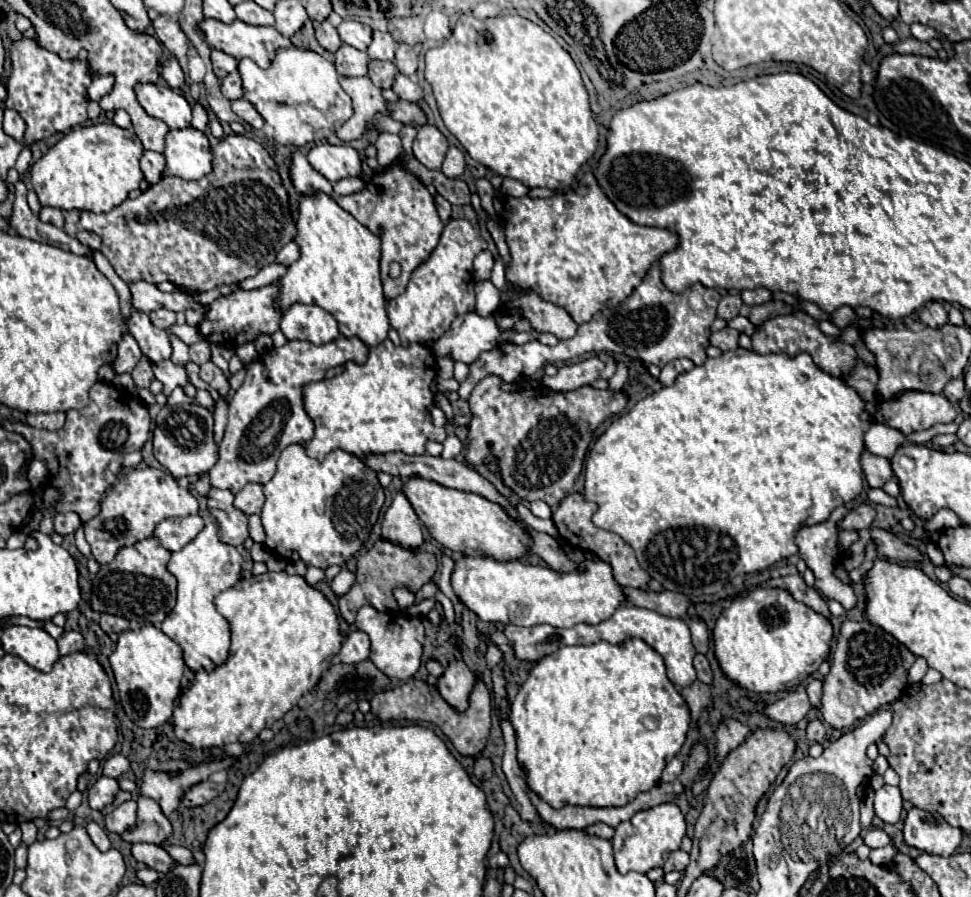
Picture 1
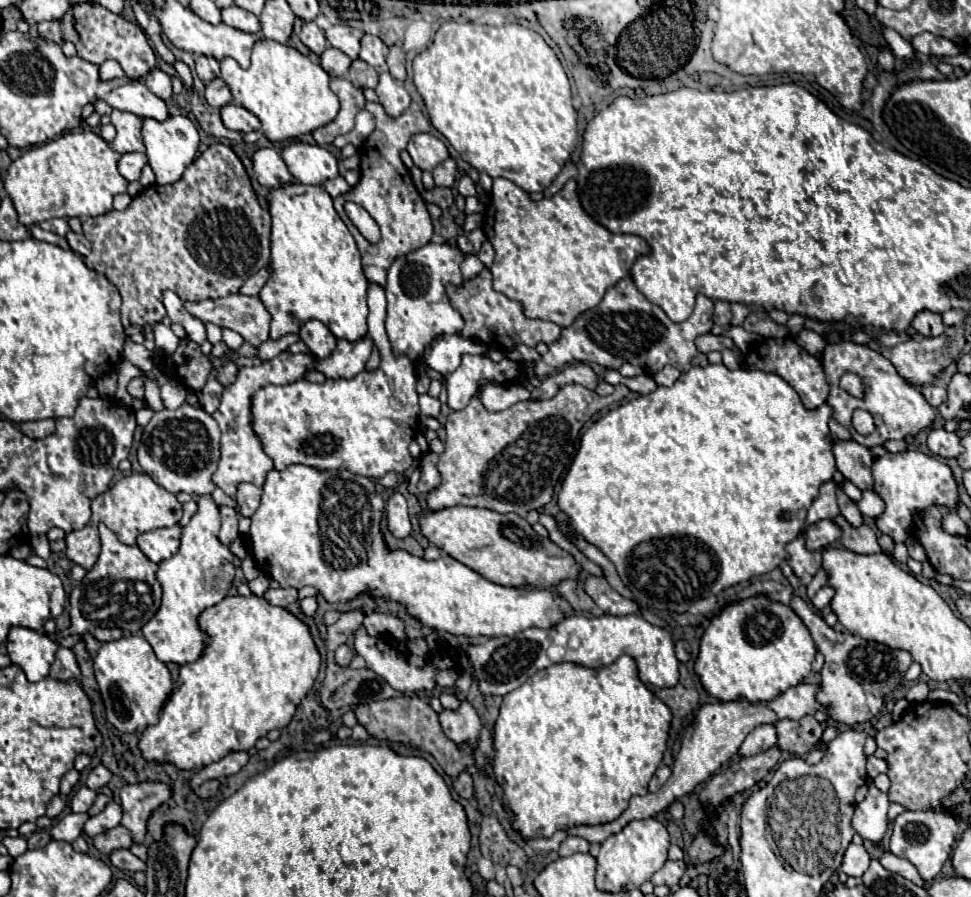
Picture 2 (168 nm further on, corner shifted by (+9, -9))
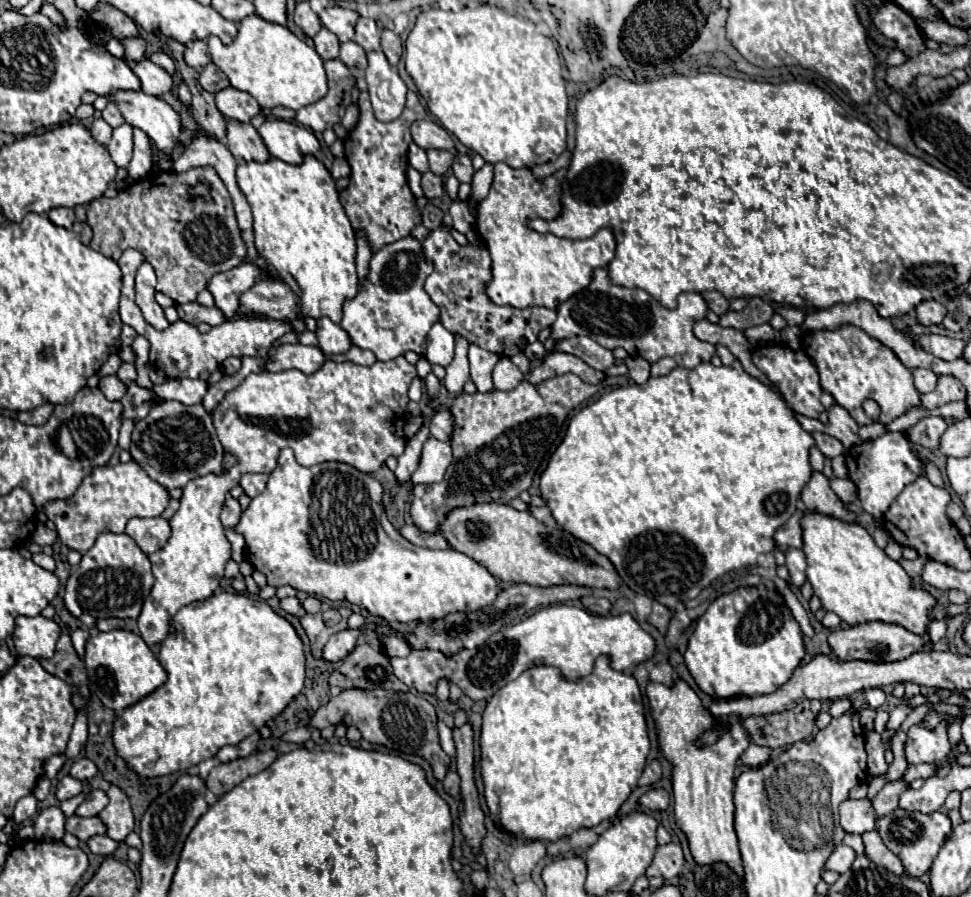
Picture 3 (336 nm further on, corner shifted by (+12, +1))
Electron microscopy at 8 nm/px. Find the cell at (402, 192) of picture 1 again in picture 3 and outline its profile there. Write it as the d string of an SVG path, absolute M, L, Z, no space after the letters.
M360 92L358 98L360 120L344 138L344 152L350 164L350 186L340 192L340 202L354 228L362 228L368 234L372 250L392 244L400 238L410 236L412 228L420 224L420 210L406 182L406 158L408 146L412 142L410 124L424 120L426 108L420 104L418 94L408 92L408 102L404 112L392 122L376 120L368 92Z

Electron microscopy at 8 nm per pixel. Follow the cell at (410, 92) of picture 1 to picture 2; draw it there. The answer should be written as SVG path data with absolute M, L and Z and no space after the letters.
M383 72L379 76L379 84L377 84L375 92L379 96L379 102L391 116L399 116L411 104L411 98L409 98L407 90L403 88L403 84L397 82L395 78L391 78L389 72Z

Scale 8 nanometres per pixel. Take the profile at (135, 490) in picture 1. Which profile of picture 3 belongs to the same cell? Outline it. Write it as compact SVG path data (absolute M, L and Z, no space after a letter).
M132 460L128 464L116 464L116 466L98 466L94 468L88 476L84 476L82 484L78 486L78 490L64 500L50 500L48 504L44 504L44 514L56 524L56 532L62 544L66 544L72 550L78 550L80 554L84 554L88 548L92 548L92 544L96 542L96 536L102 532L114 532L120 534L124 532L124 526L130 518L140 516L160 516L164 512L164 508L168 506L168 490L162 488L160 484L156 484L154 480L148 478L148 474Z

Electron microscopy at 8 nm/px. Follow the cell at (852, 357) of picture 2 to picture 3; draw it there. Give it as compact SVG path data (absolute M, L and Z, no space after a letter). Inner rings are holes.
M842 324L836 330L804 332L800 348L814 362L820 376L820 386L850 412L858 426L872 424L872 420L862 410L862 402L866 398L874 398L880 404L880 424L888 424L910 408L920 406L920 394L914 388L910 370L898 360L898 356L888 346L884 346L880 340L872 338L854 324ZM854 338L858 338L858 352L854 352Z

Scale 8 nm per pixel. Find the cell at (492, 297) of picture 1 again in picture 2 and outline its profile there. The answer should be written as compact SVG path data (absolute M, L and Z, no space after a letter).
M465 256L463 266L461 266L461 272L463 272L465 282L467 282L467 280L473 280L483 268L485 268L485 266L481 264L481 260L479 260L477 256Z

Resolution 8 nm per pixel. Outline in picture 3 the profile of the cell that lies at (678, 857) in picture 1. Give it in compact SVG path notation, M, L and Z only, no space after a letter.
M664 844L664 846L658 846L656 848L656 854L654 854L654 860L652 864L648 866L646 870L646 876L662 876L664 880L670 880L670 878L676 878L684 868L684 854L682 854L682 848L680 844Z

